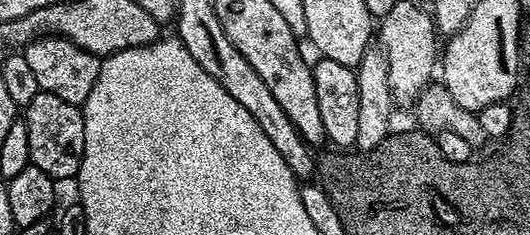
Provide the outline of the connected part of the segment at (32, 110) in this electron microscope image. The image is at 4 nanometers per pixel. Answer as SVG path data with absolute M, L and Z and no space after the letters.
M40 90L25 108L25 121L29 132L29 156L31 165L41 168L53 179L74 179L81 168L81 160L85 152L85 120L82 109L65 100L61 96L53 96Z

